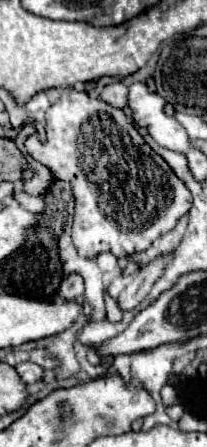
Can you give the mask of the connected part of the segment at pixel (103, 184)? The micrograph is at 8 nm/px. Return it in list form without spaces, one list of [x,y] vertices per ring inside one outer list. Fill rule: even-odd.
[[[61,89],[59,101],[53,103],[53,105],[47,109],[45,143],[41,143],[41,139],[39,139],[37,133],[31,133],[31,135],[27,137],[27,141],[25,141],[25,149],[27,149],[27,153],[29,153],[35,161],[39,161],[39,163],[43,163],[45,167],[49,167],[51,173],[53,173],[57,179],[67,181],[67,183],[71,185],[71,191],[73,191],[73,197],[75,197],[75,215],[73,215],[73,233],[71,233],[71,237],[73,237],[73,245],[75,245],[75,249],[77,249],[77,253],[79,253],[81,257],[87,257],[87,259],[89,259],[89,257],[97,257],[99,253],[113,253],[117,259],[121,259],[121,257],[131,257],[131,255],[135,255],[135,253],[139,253],[139,251],[145,251],[157,237],[161,237],[163,233],[171,231],[171,229],[175,227],[175,223],[179,221],[179,217],[185,215],[185,213],[189,213],[189,209],[191,209],[191,193],[187,193],[187,187],[183,185],[183,181],[179,181],[179,177],[175,177],[175,173],[171,173],[171,167],[163,161],[163,157],[159,157],[159,155],[143,141],[143,137],[139,135],[139,131],[135,129],[135,125],[127,119],[127,115],[125,115],[121,109],[115,109],[115,107],[107,105],[105,101],[101,101],[101,99],[89,97],[85,91],[79,93],[79,91],[75,91],[75,89]]]

